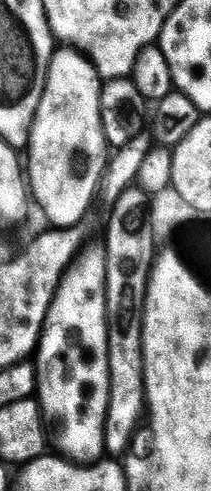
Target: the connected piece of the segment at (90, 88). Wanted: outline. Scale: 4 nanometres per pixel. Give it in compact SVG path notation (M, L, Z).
M73 48L55 49L44 96L30 129L28 157L33 201L62 227L83 221L94 202L94 193L98 194L103 185L102 173L108 170L108 147L100 116L103 85L98 69L85 54Z

